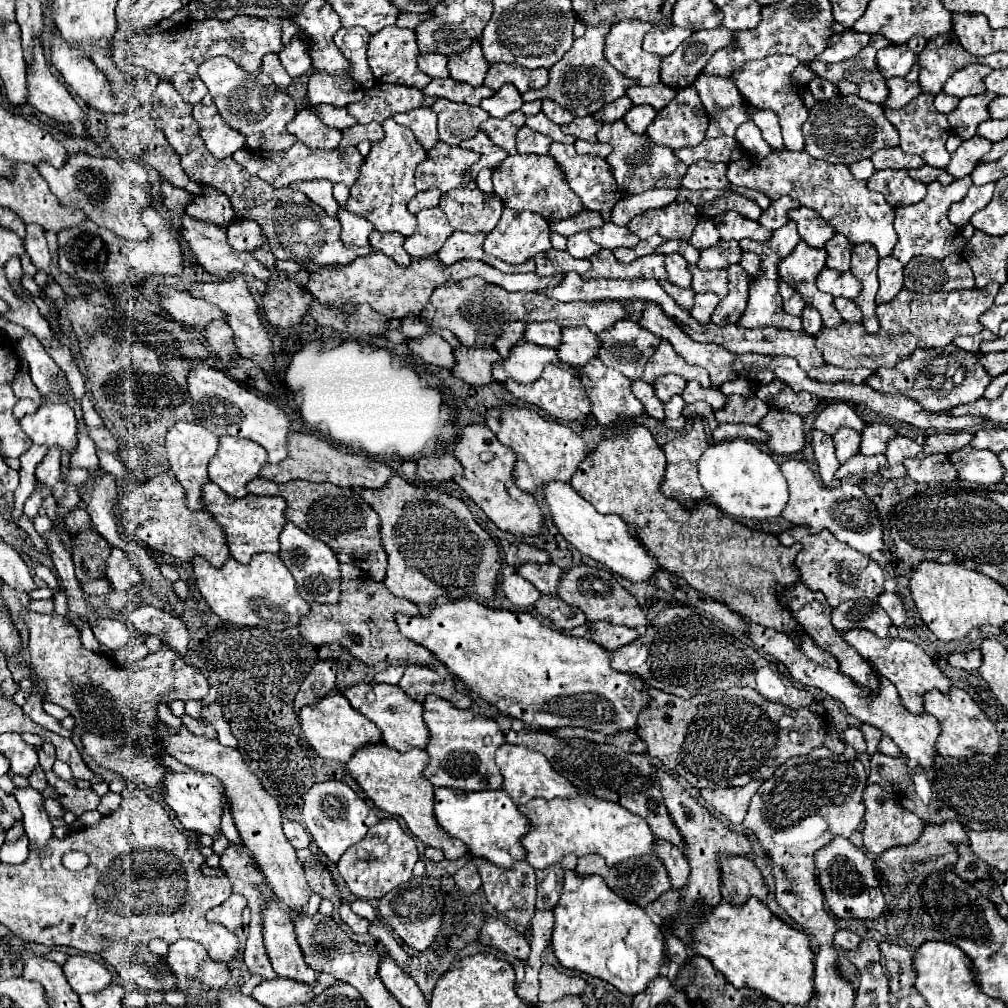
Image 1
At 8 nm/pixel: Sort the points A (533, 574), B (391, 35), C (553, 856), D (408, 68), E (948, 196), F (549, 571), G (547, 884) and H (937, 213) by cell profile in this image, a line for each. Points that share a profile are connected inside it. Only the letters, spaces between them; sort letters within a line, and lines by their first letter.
A F
B D
C
E H
G

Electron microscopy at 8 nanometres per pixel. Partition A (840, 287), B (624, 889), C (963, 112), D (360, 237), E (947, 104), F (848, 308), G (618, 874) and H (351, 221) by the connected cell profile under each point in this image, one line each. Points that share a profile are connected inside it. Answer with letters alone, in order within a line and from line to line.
A
B G
C
D H
E
F

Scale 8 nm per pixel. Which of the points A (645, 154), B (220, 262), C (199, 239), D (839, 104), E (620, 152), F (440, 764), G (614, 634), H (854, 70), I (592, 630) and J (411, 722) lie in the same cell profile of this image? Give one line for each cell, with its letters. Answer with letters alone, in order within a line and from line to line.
A E
B C
D
F
G I
H
J

